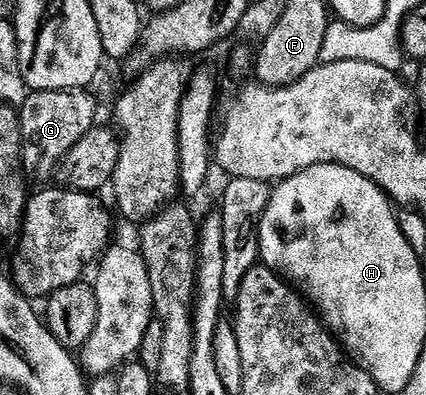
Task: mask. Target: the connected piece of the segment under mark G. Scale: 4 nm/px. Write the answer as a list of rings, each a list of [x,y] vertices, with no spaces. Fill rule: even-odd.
[[[37,90],[29,93],[28,98],[18,108],[20,131],[24,141],[24,173],[44,182],[60,166],[60,161],[71,155],[73,148],[83,138],[88,138],[88,129],[96,118],[96,102],[84,90]]]

